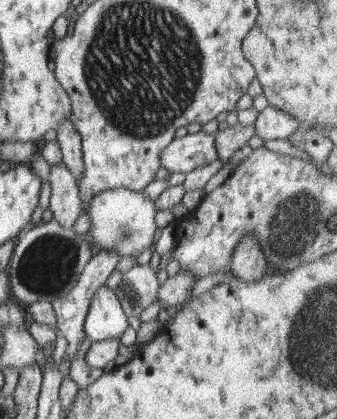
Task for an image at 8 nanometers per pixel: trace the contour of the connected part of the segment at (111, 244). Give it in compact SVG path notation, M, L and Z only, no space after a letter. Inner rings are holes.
M116 187L97 193L87 207L87 214L91 221L90 231L87 238L98 249L107 249L113 253L119 253L121 257L134 257L135 261L142 251L153 247L153 240L157 229L154 215L156 212L155 202L142 192L135 192L126 187Z

